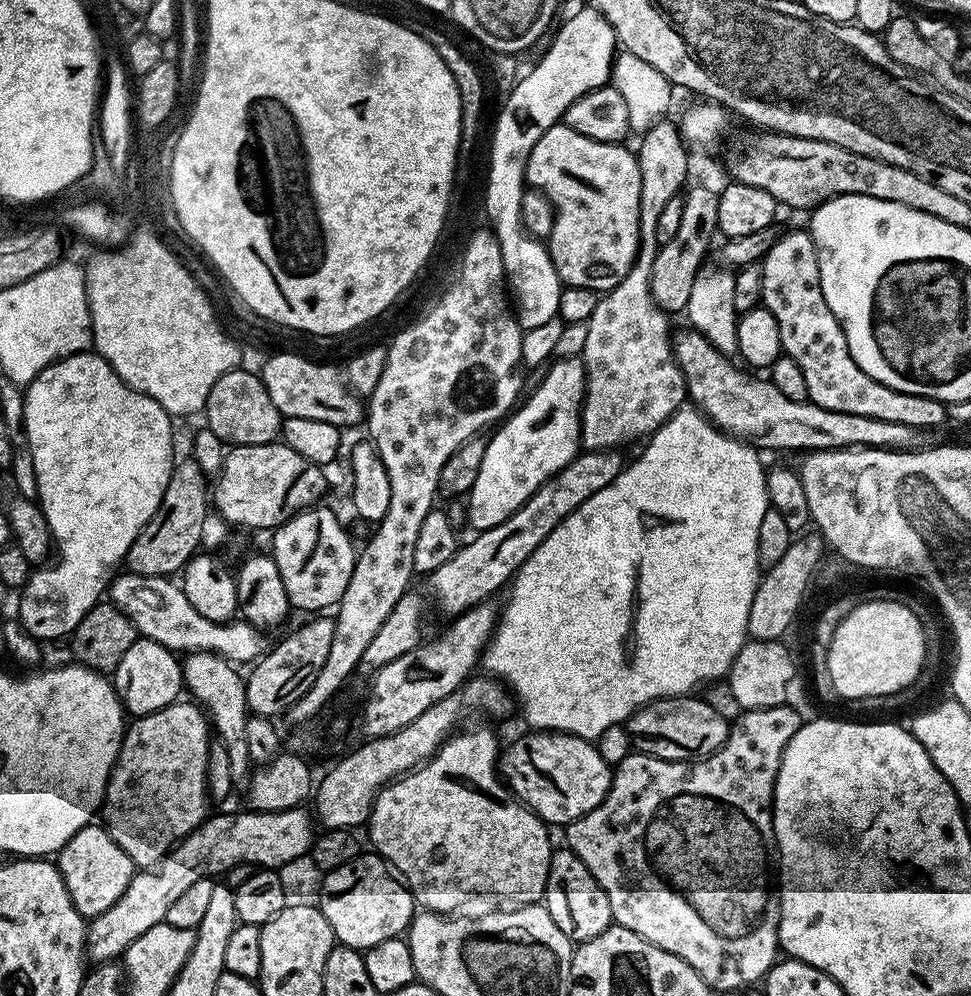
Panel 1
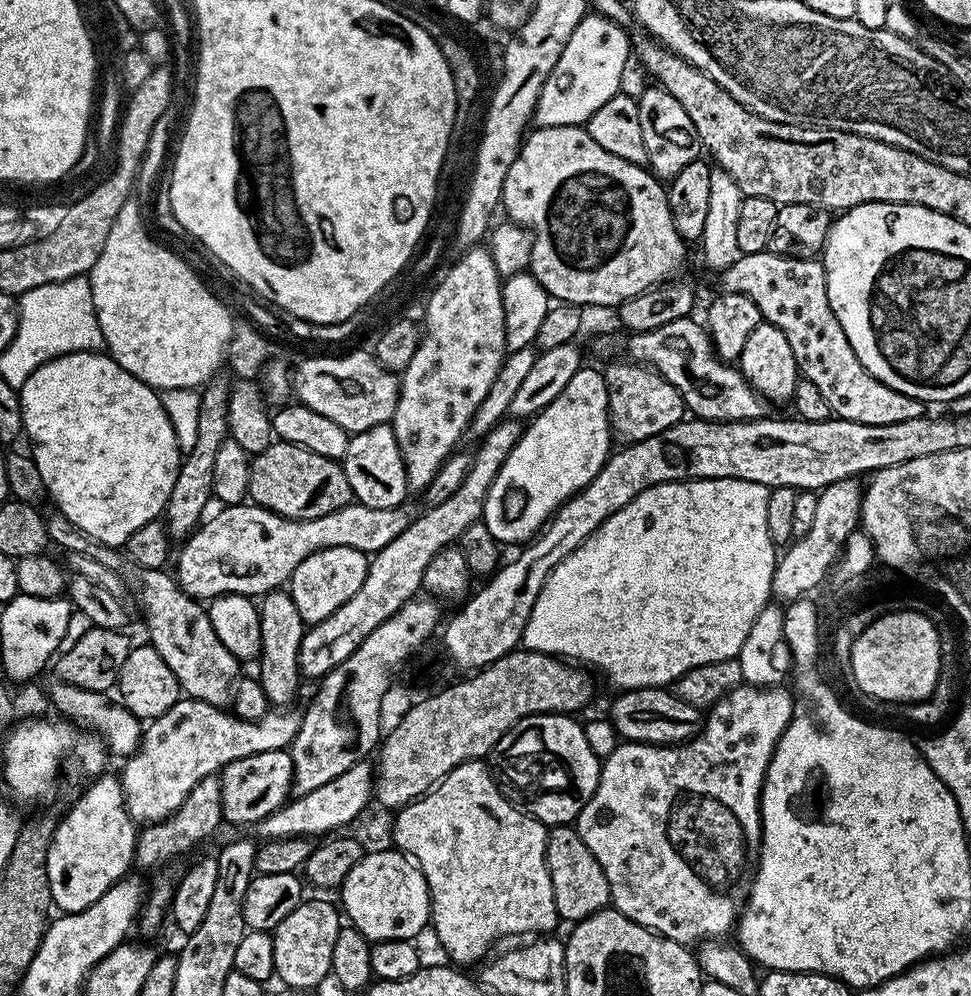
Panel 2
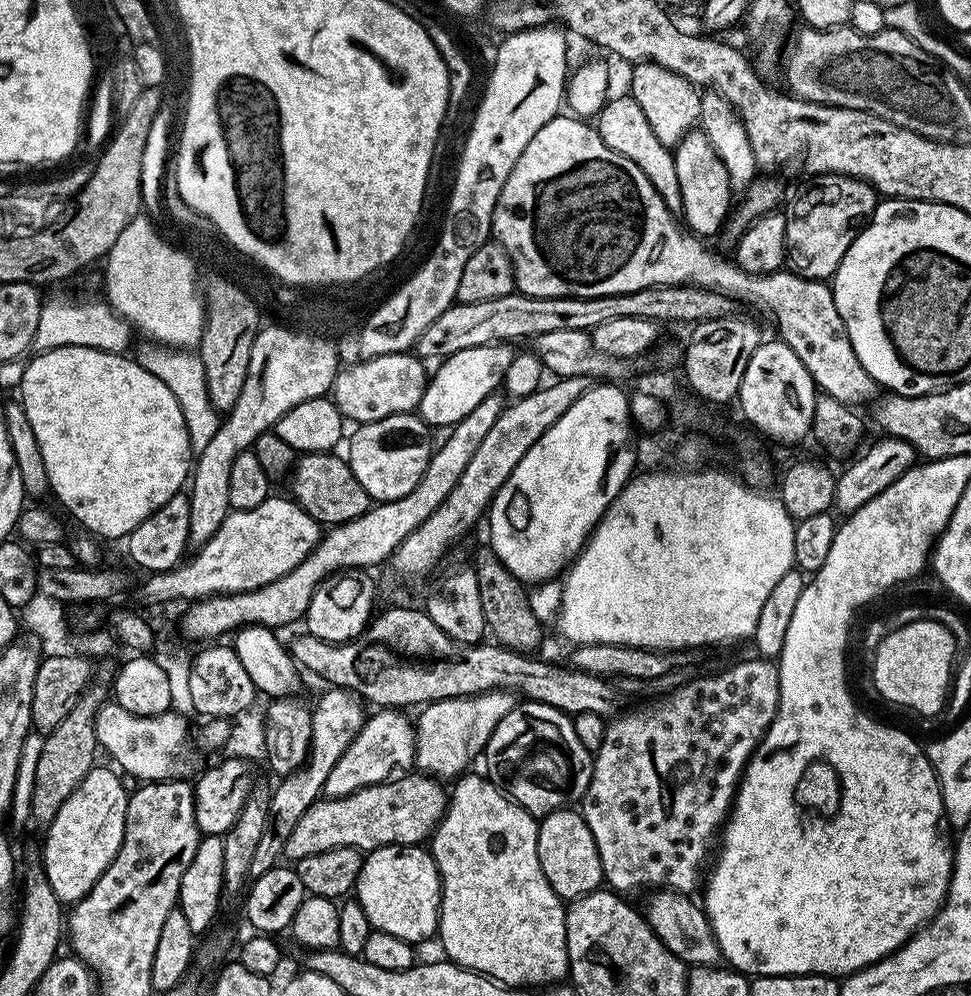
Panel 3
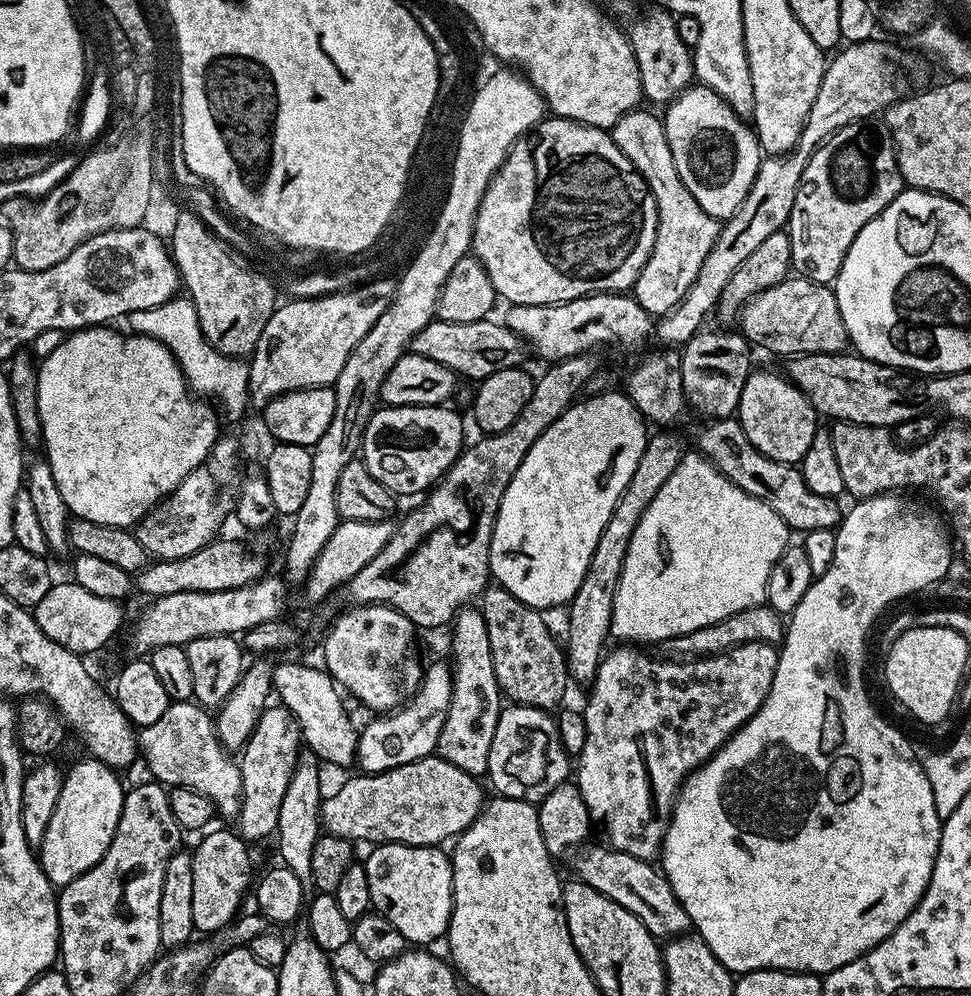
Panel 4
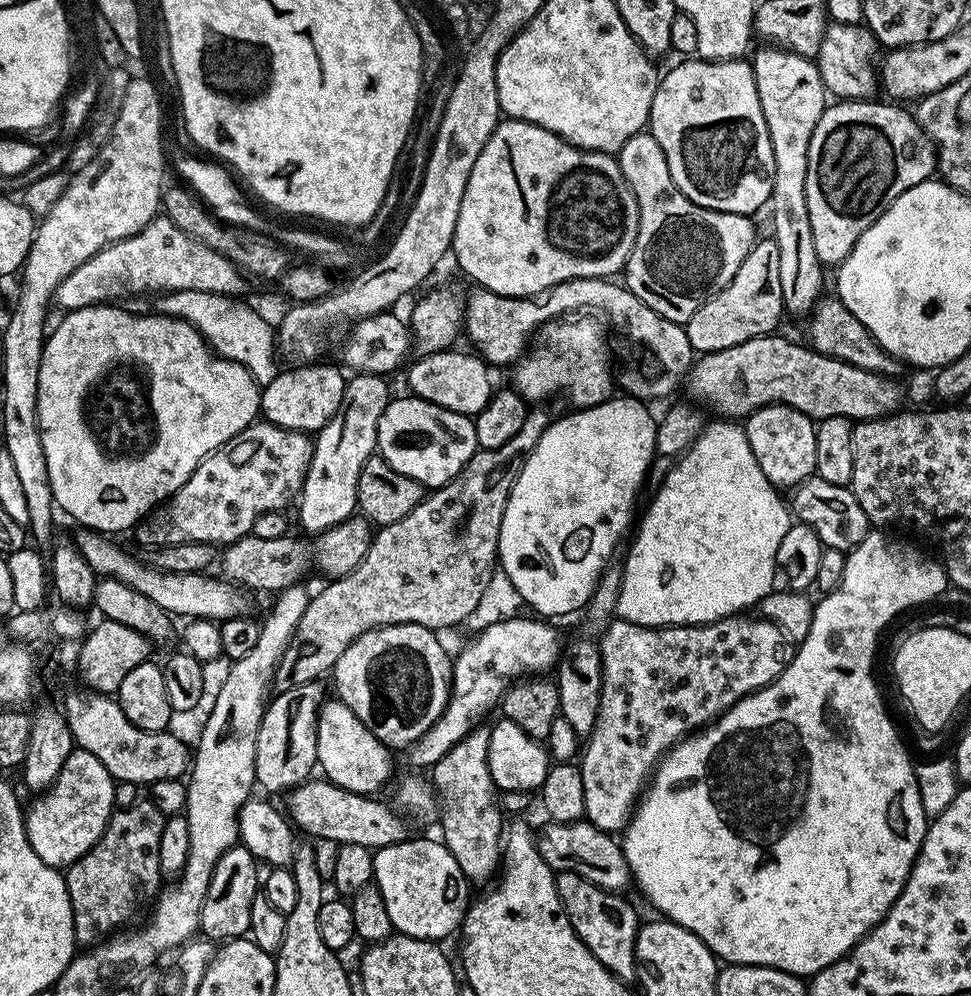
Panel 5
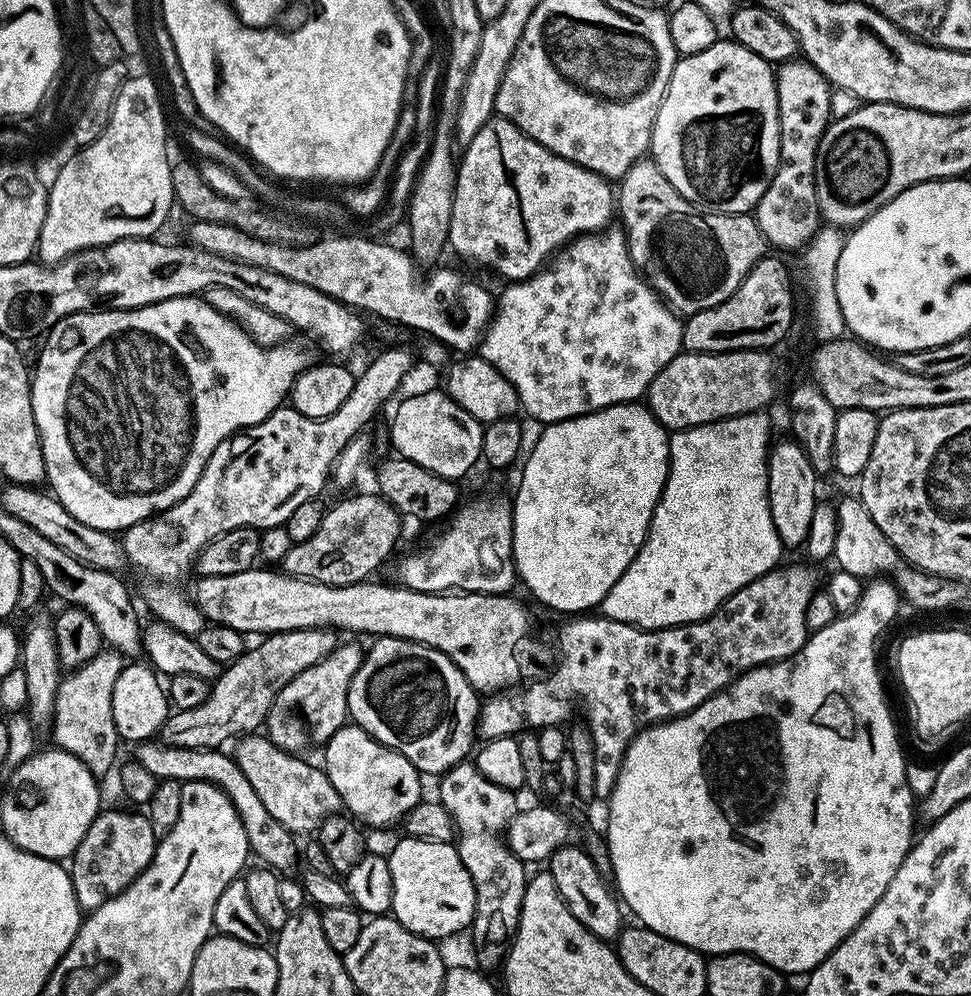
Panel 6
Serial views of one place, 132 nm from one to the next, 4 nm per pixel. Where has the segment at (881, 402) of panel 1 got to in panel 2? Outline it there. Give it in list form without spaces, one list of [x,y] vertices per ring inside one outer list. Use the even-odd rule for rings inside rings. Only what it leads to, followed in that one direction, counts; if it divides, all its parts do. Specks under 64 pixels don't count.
[[[770,251],[745,252],[738,257],[731,266],[723,269],[723,291],[746,294],[758,306],[761,317],[767,323],[778,326],[782,334],[786,334],[786,342],[790,342],[790,350],[794,350],[796,366],[800,369],[803,379],[814,382],[826,402],[830,402],[832,416],[850,422],[862,422],[866,426],[890,426],[890,422],[906,422],[906,418],[918,418],[925,415],[925,401],[910,398],[898,390],[888,388],[878,378],[874,378],[858,362],[858,354],[850,346],[846,338],[846,330],[838,322],[834,310],[830,310],[830,298],[826,286],[824,265],[819,259],[801,258],[799,256],[779,256]]]

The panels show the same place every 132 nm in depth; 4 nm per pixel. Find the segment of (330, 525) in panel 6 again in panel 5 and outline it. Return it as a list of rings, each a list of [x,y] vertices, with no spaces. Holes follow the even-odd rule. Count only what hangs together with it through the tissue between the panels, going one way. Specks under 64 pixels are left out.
[[[353,514],[338,526],[319,533],[312,548],[304,540],[295,540],[292,534],[282,538],[258,538],[254,535],[243,536],[240,540],[231,541],[225,552],[218,556],[219,575],[233,584],[256,592],[272,592],[279,594],[283,588],[301,583],[305,578],[304,571],[311,566],[312,560],[320,567],[324,578],[335,578],[350,574],[362,558],[366,558],[366,550],[372,545],[374,528],[363,515]]]

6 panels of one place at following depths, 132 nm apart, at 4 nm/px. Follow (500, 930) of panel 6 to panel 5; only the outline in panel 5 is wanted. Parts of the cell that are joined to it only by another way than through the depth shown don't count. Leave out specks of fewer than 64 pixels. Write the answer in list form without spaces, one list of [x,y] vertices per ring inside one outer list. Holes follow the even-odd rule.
[[[477,726],[430,769],[430,780],[439,799],[438,824],[444,827],[442,843],[450,850],[450,854],[454,854],[454,862],[458,862],[462,874],[473,885],[484,883],[487,885],[489,883],[487,880],[497,875],[502,864],[502,837],[506,832],[506,816],[498,807],[498,789],[490,774],[489,746],[489,729]]]

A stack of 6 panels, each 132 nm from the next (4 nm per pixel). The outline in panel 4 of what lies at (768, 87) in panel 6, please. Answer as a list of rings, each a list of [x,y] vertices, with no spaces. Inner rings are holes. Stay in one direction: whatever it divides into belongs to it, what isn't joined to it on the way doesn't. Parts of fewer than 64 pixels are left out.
[[[703,86],[685,88],[663,109],[662,119],[666,142],[670,142],[670,154],[674,154],[674,166],[678,166],[680,181],[686,190],[690,190],[690,194],[694,194],[698,206],[702,206],[706,214],[715,216],[721,222],[727,220],[734,214],[734,210],[738,210],[738,206],[742,206],[742,198],[746,198],[758,174],[762,153],[753,125],[736,113],[722,97],[714,94],[714,90]]]

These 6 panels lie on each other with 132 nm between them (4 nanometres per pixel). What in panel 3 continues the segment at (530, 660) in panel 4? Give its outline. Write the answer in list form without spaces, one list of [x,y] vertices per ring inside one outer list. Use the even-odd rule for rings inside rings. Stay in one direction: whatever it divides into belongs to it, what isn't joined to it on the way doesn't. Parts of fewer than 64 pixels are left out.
[[[484,546],[475,554],[472,566],[478,578],[485,627],[491,635],[494,634],[493,639],[513,651],[532,652],[539,649],[544,640],[544,626],[530,608],[525,585],[506,570],[490,546]]]

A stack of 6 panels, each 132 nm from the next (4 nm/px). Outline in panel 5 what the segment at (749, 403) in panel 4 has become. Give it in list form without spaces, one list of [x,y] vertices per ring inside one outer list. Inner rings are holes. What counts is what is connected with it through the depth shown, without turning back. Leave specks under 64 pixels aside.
[[[767,404],[747,417],[742,427],[758,466],[762,466],[762,474],[777,490],[791,490],[815,473],[816,424],[806,414],[785,404]]]

